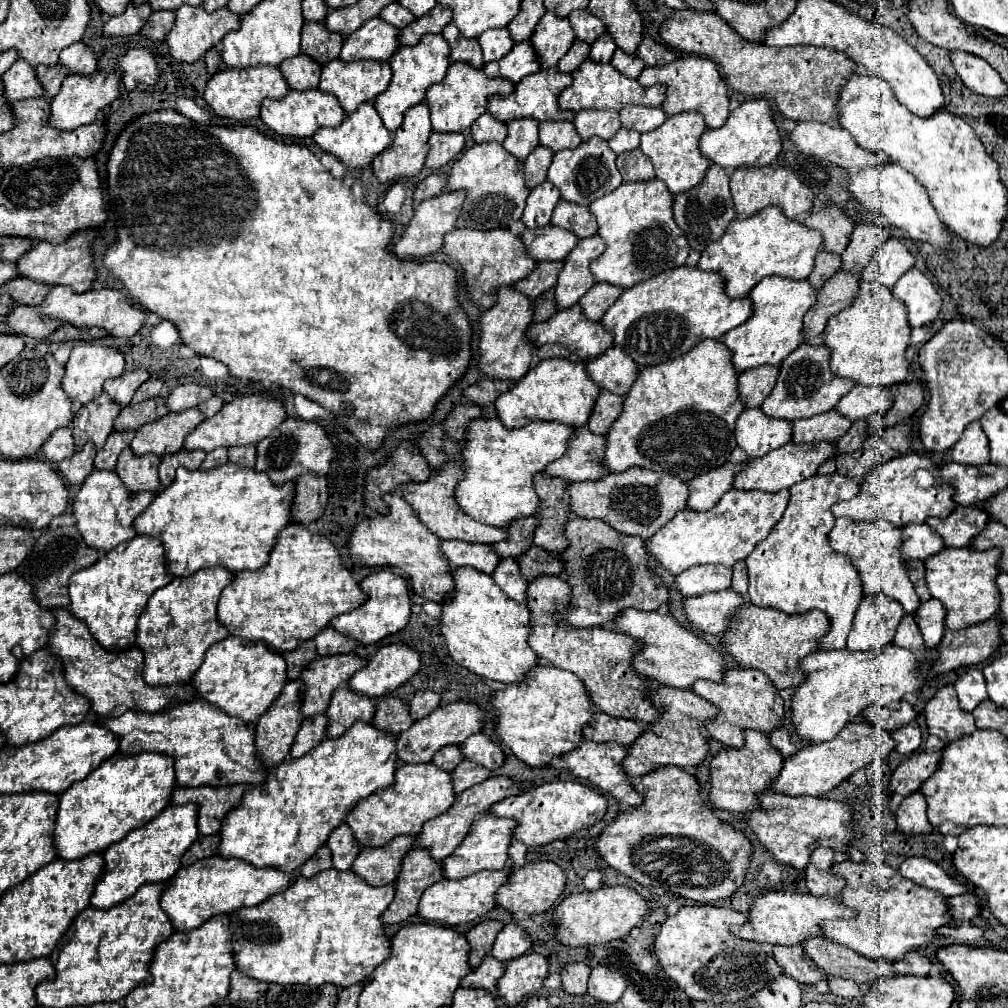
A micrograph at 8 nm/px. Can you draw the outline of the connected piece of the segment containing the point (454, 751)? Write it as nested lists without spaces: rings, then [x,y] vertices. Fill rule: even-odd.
[[[458,745],[444,747],[444,749],[440,749],[440,753],[436,753],[436,757],[432,759],[432,763],[434,763],[436,767],[442,767],[444,771],[452,773],[452,771],[464,761],[464,757],[462,757],[460,753],[462,753],[462,751],[460,751]]]

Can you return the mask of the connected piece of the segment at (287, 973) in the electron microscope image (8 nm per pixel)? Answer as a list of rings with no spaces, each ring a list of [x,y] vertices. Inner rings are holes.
[[[328,869],[312,879],[298,877],[284,893],[272,895],[254,907],[244,907],[232,913],[232,941],[236,969],[244,975],[280,985],[312,985],[320,987],[332,983],[336,987],[348,987],[366,981],[376,965],[390,957],[390,937],[386,937],[380,921],[382,913],[394,899],[394,885],[370,887],[352,871]]]

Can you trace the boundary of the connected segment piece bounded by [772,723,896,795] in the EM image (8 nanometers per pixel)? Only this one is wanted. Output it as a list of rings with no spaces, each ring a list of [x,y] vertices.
[[[850,723],[834,739],[804,747],[796,755],[784,761],[780,777],[772,783],[772,789],[784,795],[824,795],[846,781],[854,771],[886,759],[896,747],[892,735],[884,735],[880,727],[870,723]]]

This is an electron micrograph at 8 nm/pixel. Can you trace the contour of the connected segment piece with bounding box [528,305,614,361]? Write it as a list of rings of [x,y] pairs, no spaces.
[[[574,305],[570,309],[562,309],[558,311],[552,319],[544,321],[544,323],[534,323],[528,329],[528,339],[534,341],[534,345],[546,345],[546,343],[560,343],[566,345],[578,359],[588,361],[588,359],[596,359],[602,353],[606,353],[610,347],[614,347],[612,341],[612,333],[608,333],[600,323],[592,323],[584,317],[580,305]]]

